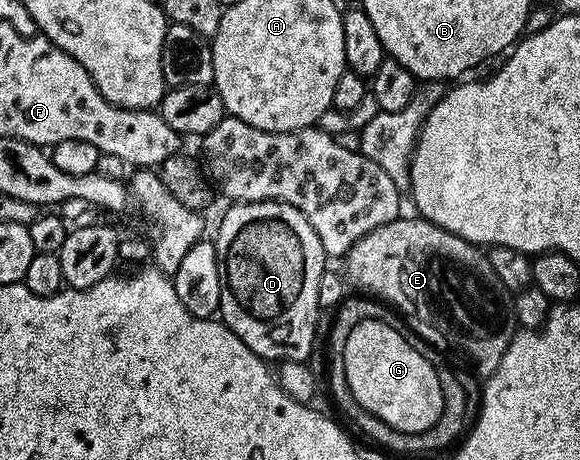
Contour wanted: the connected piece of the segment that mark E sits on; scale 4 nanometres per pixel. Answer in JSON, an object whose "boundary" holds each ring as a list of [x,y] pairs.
{"boundary":[[[402,215],[363,235],[363,239],[350,247],[343,258],[344,276],[352,284],[354,281],[359,288],[366,289],[369,292],[366,294],[398,310],[401,308],[406,319],[414,321],[421,328],[418,329],[420,336],[431,339],[432,344],[442,351],[448,353],[449,349],[450,358],[458,357],[465,361],[464,368],[470,374],[487,379],[499,367],[507,347],[513,342],[514,333],[519,329],[517,318],[513,315],[510,294],[492,271],[486,254],[478,246],[464,241],[462,237],[456,237],[431,221],[413,217]]]}

